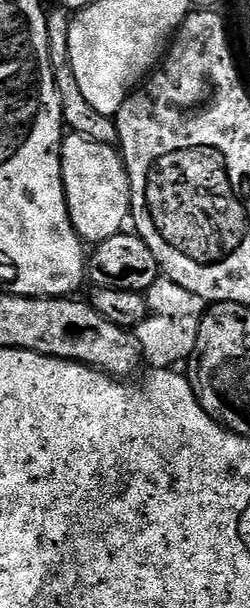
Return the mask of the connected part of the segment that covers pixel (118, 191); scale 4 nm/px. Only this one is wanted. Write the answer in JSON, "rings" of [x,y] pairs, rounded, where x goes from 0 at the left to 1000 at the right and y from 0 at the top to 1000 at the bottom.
{"rings":[[[276,219],[240,235],[240,268],[272,354],[324,398],[380,401],[484,385],[520,365],[528,317],[476,245],[324,220]]]}

